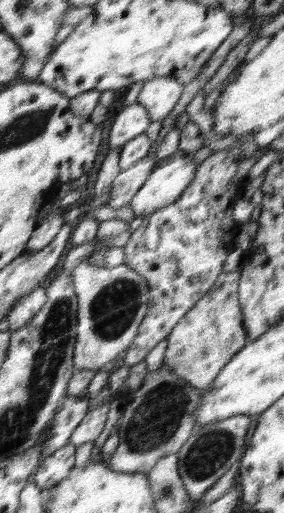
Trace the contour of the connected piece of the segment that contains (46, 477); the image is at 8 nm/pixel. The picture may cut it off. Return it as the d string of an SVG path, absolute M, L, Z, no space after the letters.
M70 443L59 449L53 456L47 457L45 463L33 477L42 490L51 489L63 483L75 469L77 446Z

